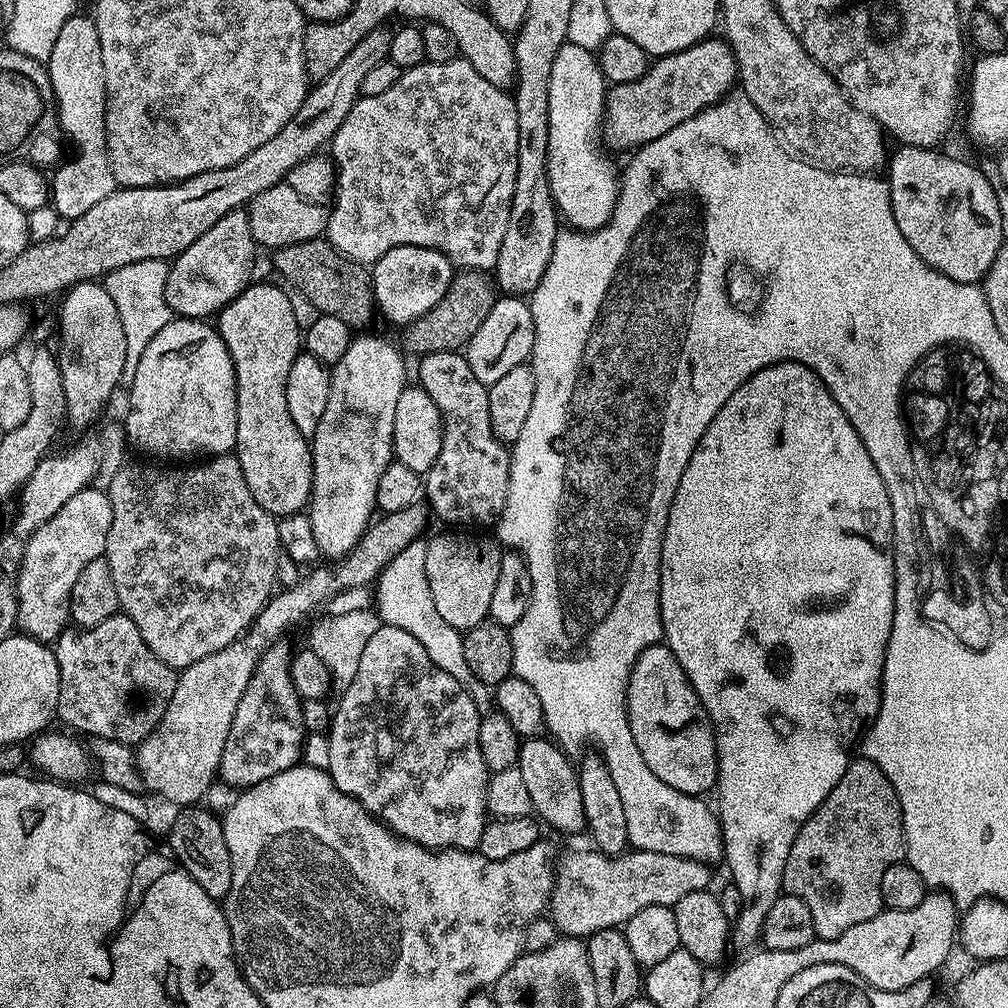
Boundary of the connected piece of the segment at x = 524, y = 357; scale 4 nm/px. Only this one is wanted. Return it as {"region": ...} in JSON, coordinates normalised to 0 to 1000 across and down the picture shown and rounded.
{"region":[[[497,293],[492,303],[482,312],[482,319],[470,327],[464,336],[462,352],[466,367],[470,367],[470,375],[474,379],[486,382],[494,379],[510,363],[524,361],[530,347],[530,315],[528,303],[515,293]]]}

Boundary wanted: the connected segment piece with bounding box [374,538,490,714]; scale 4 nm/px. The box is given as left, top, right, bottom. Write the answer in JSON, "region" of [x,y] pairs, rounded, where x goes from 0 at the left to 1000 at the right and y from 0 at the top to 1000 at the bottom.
{"region":[[[420,535],[409,536],[377,566],[377,570],[371,576],[371,606],[380,618],[395,621],[395,625],[404,625],[406,629],[411,629],[411,633],[415,633],[415,637],[423,641],[427,657],[442,665],[446,673],[454,673],[454,677],[466,688],[466,692],[470,692],[470,700],[474,700],[476,707],[483,707],[486,702],[486,683],[472,672],[462,657],[457,624],[438,617],[438,609],[431,605],[431,593],[427,593],[427,577],[423,577],[424,545],[424,539]]]}

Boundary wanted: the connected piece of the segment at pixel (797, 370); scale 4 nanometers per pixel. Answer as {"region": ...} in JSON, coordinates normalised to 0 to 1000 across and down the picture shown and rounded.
{"region":[[[777,357],[752,367],[752,371],[748,371],[740,379],[736,379],[736,383],[732,383],[732,387],[728,387],[728,391],[724,391],[724,395],[720,395],[720,403],[716,403],[716,407],[712,407],[712,411],[708,411],[708,419],[704,419],[704,423],[700,427],[700,431],[696,431],[694,441],[688,446],[685,458],[681,458],[677,478],[673,478],[669,498],[665,502],[665,514],[661,518],[659,537],[657,538],[657,554],[655,555],[655,612],[659,622],[658,638],[662,639],[663,644],[669,649],[669,653],[673,653],[677,665],[681,665],[681,673],[685,673],[696,700],[702,705],[702,711],[706,713],[706,725],[710,727],[710,781],[708,783],[710,794],[708,793],[708,798],[714,812],[714,826],[718,829],[716,853],[719,858],[722,856],[722,865],[726,868],[723,869],[724,876],[732,883],[732,887],[736,887],[734,910],[724,921],[724,933],[727,938],[731,937],[734,940],[743,939],[742,941],[745,941],[747,939],[745,937],[749,933],[751,936],[757,930],[760,907],[764,907],[764,899],[768,899],[770,892],[776,888],[780,851],[784,851],[784,839],[788,839],[788,831],[792,831],[792,823],[796,823],[796,819],[804,812],[804,808],[808,808],[808,804],[812,804],[812,800],[815,800],[815,796],[821,791],[823,784],[827,784],[827,780],[831,780],[835,768],[841,763],[843,751],[846,749],[846,747],[844,748],[845,741],[848,738],[850,741],[855,727],[869,713],[873,703],[873,674],[877,664],[877,646],[883,637],[883,625],[887,617],[888,581],[889,566],[885,549],[883,490],[879,490],[879,478],[875,478],[875,473],[871,471],[871,465],[868,464],[867,457],[864,456],[851,427],[847,427],[843,415],[839,415],[835,403],[831,403],[831,399],[827,399],[823,387],[819,387],[819,383],[813,378],[812,371],[808,371],[808,367],[804,367],[798,361],[793,361],[790,357]]]}

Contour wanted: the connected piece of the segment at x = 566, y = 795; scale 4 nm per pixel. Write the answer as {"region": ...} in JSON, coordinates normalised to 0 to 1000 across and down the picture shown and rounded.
{"region":[[[539,729],[525,730],[517,737],[512,761],[518,764],[518,773],[522,785],[526,788],[529,807],[541,818],[544,816],[546,820],[553,821],[556,825],[578,826],[581,818],[577,804],[575,771],[569,763],[569,758],[563,754],[566,754],[564,747],[547,733]]]}

